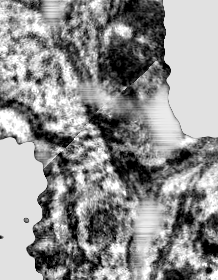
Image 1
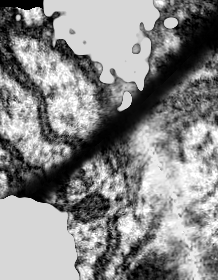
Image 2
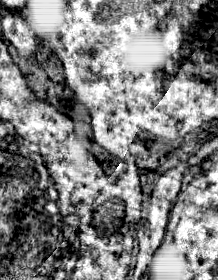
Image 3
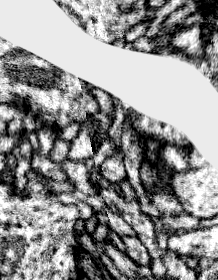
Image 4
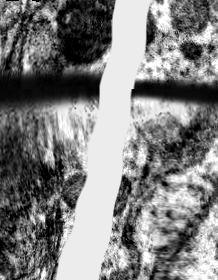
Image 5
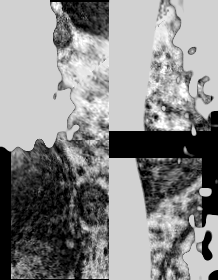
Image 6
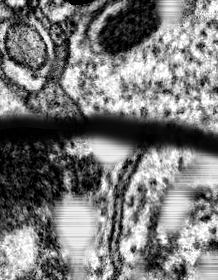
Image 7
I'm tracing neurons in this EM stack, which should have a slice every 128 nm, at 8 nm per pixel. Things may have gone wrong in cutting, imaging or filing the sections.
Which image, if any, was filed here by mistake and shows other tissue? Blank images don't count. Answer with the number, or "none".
4

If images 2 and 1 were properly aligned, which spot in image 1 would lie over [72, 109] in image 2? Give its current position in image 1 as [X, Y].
[29, 69]

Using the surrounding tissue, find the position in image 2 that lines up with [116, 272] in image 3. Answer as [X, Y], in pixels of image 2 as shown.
[89, 254]

